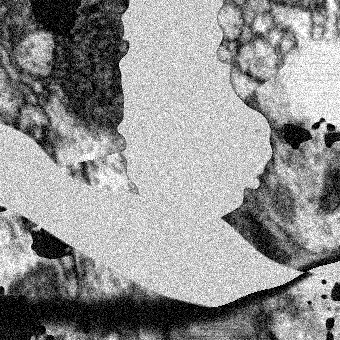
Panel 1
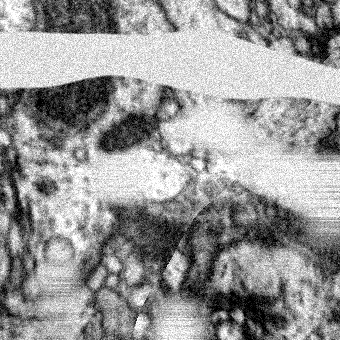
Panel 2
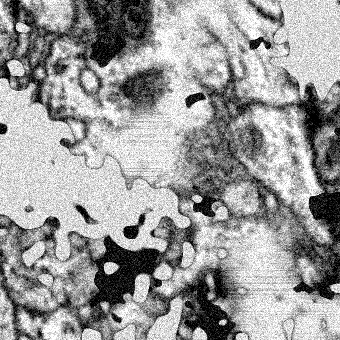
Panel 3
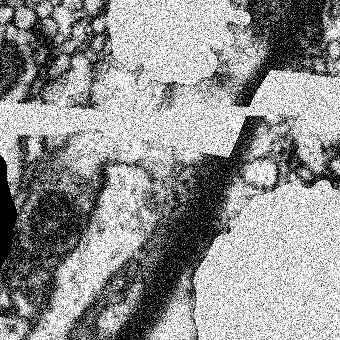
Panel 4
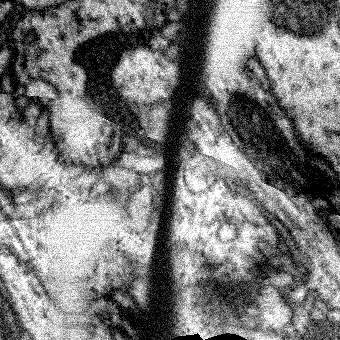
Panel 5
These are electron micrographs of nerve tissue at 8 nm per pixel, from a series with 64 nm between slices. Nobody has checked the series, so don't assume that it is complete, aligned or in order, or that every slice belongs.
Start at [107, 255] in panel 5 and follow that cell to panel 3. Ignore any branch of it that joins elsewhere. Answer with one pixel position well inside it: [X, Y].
[45, 266]

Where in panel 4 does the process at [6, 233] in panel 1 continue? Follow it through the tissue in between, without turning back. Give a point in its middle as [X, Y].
[313, 156]

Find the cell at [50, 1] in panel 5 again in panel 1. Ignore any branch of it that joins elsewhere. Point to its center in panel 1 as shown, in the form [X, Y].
[34, 55]

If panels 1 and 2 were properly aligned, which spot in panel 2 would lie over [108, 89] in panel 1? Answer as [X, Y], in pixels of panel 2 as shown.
[75, 97]

